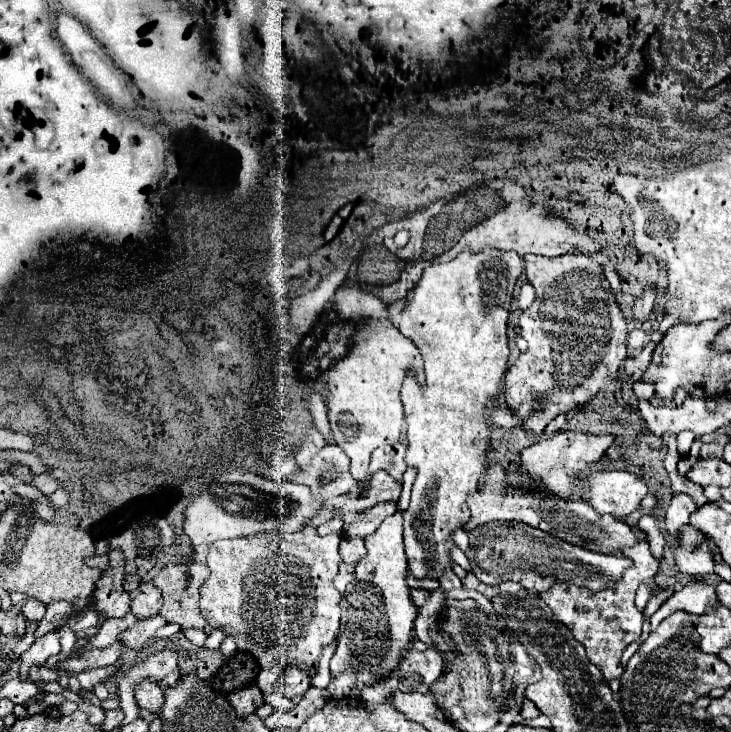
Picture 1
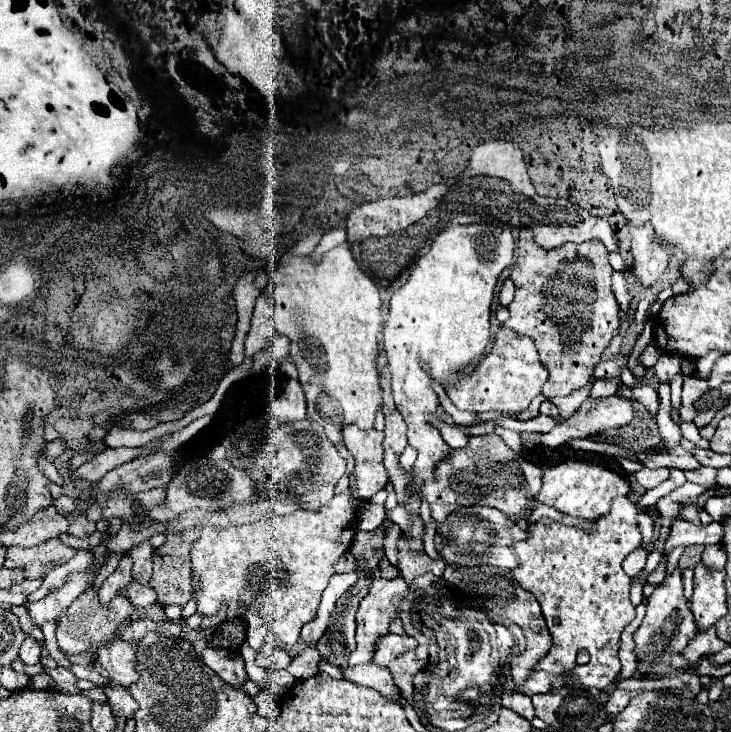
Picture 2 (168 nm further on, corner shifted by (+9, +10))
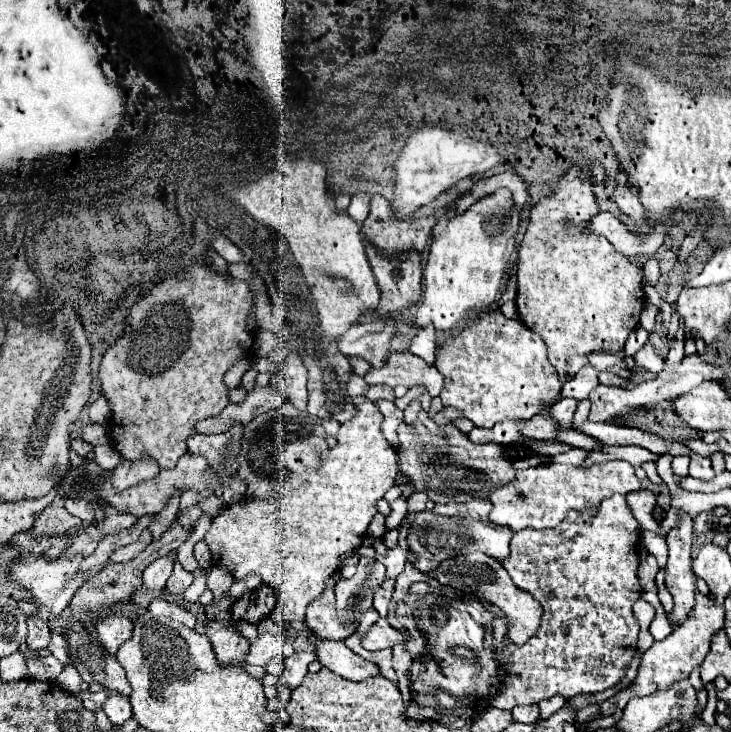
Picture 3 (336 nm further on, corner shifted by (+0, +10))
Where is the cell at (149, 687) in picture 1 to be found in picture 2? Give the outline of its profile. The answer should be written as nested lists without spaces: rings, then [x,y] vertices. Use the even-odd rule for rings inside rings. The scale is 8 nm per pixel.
[[[115,638],[113,642],[105,644],[99,652],[97,652],[97,662],[103,670],[103,674],[123,686],[129,688],[133,682],[139,680],[139,672],[135,670],[135,652],[131,650],[129,642]]]

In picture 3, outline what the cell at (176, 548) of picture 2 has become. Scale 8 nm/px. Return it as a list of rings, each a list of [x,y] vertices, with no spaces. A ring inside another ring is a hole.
[[[190,506],[190,508],[178,512],[178,520],[184,520],[184,526],[192,530],[192,528],[194,528],[194,522],[196,522],[196,518],[198,518],[200,514],[202,514],[202,510],[200,510],[198,506]]]

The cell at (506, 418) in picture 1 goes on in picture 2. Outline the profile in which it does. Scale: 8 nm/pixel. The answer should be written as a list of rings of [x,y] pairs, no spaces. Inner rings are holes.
[[[501,328],[497,338],[495,338],[495,344],[493,344],[491,352],[479,362],[479,366],[469,376],[465,376],[463,380],[457,380],[447,390],[447,394],[459,410],[469,410],[469,412],[479,412],[479,414],[495,410],[495,412],[503,412],[503,414],[513,416],[513,414],[519,414],[519,412],[527,410],[531,400],[541,392],[541,386],[545,384],[545,380],[547,380],[547,370],[539,362],[539,354],[537,354],[535,344],[529,338],[517,338],[515,334]]]

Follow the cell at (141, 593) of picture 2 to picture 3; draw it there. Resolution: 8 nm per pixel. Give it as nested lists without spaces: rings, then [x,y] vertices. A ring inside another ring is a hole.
[[[160,556],[154,562],[150,562],[144,570],[144,586],[148,590],[160,592],[166,586],[166,580],[170,578],[174,568],[174,560],[170,556]]]

